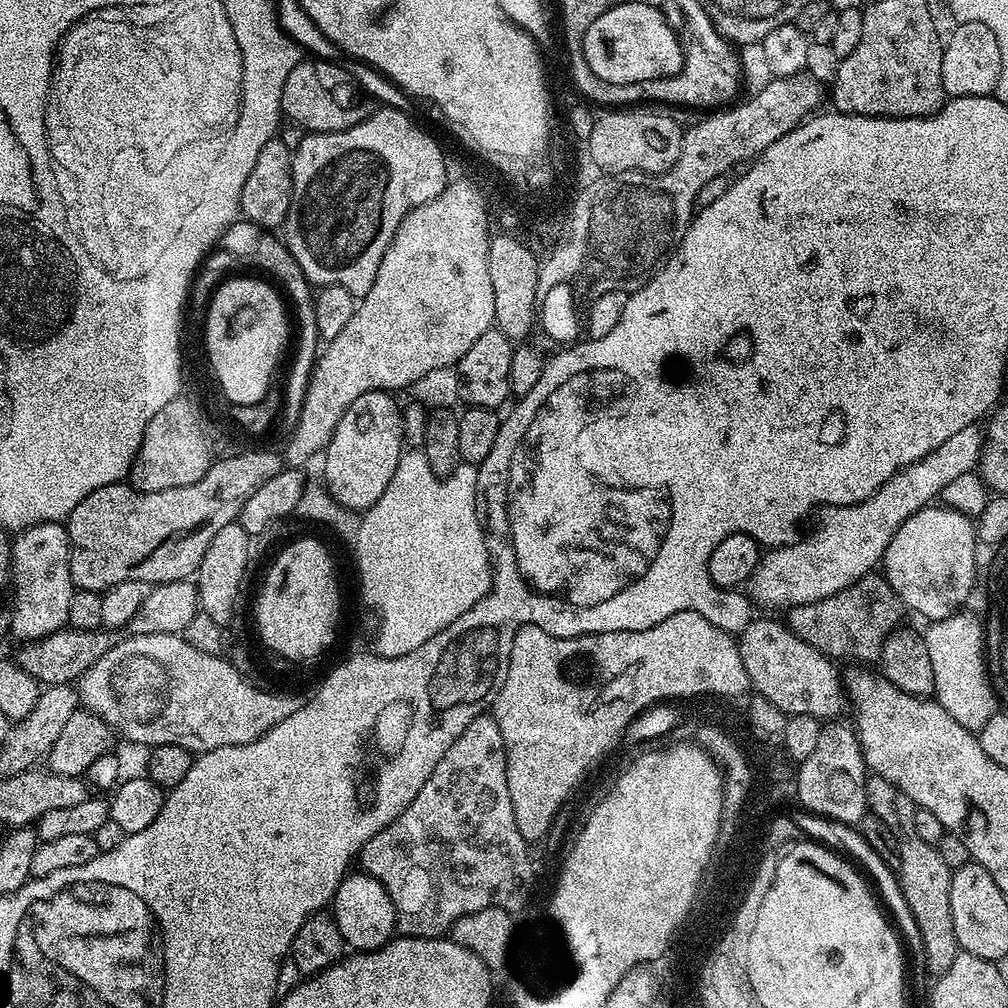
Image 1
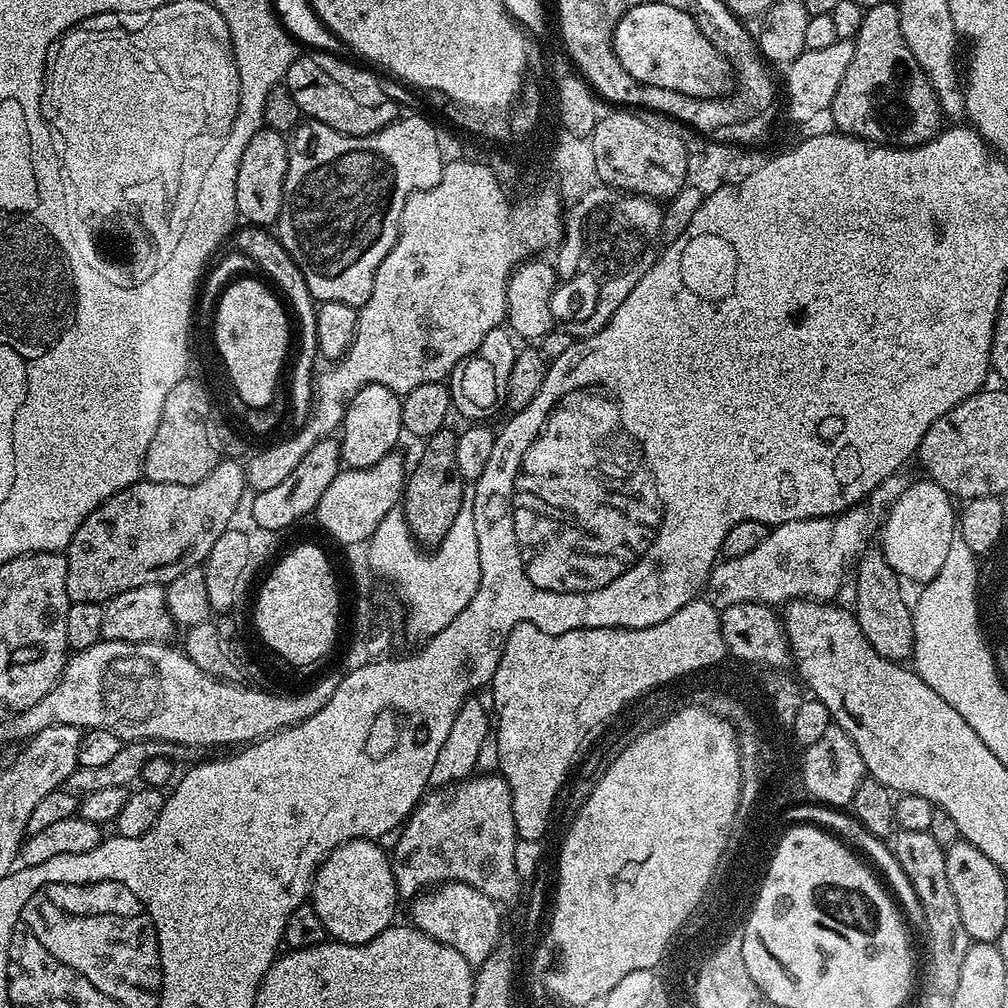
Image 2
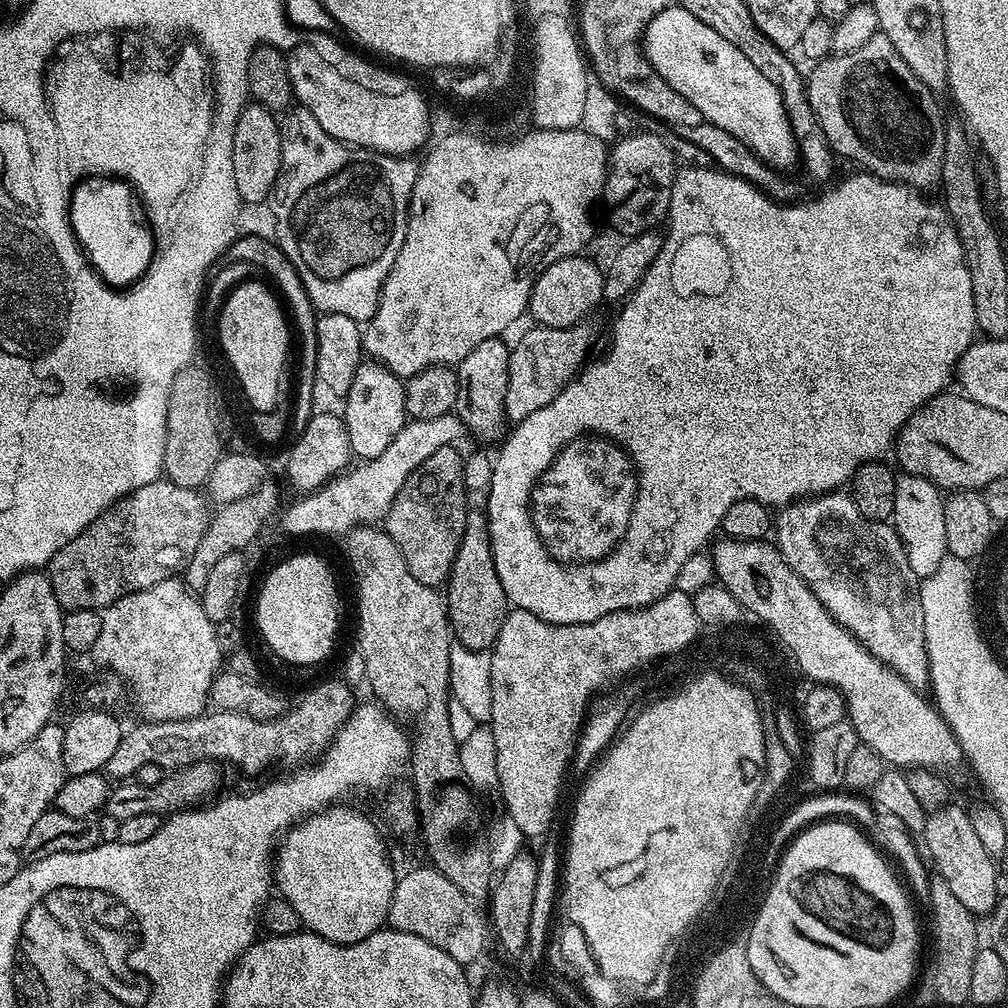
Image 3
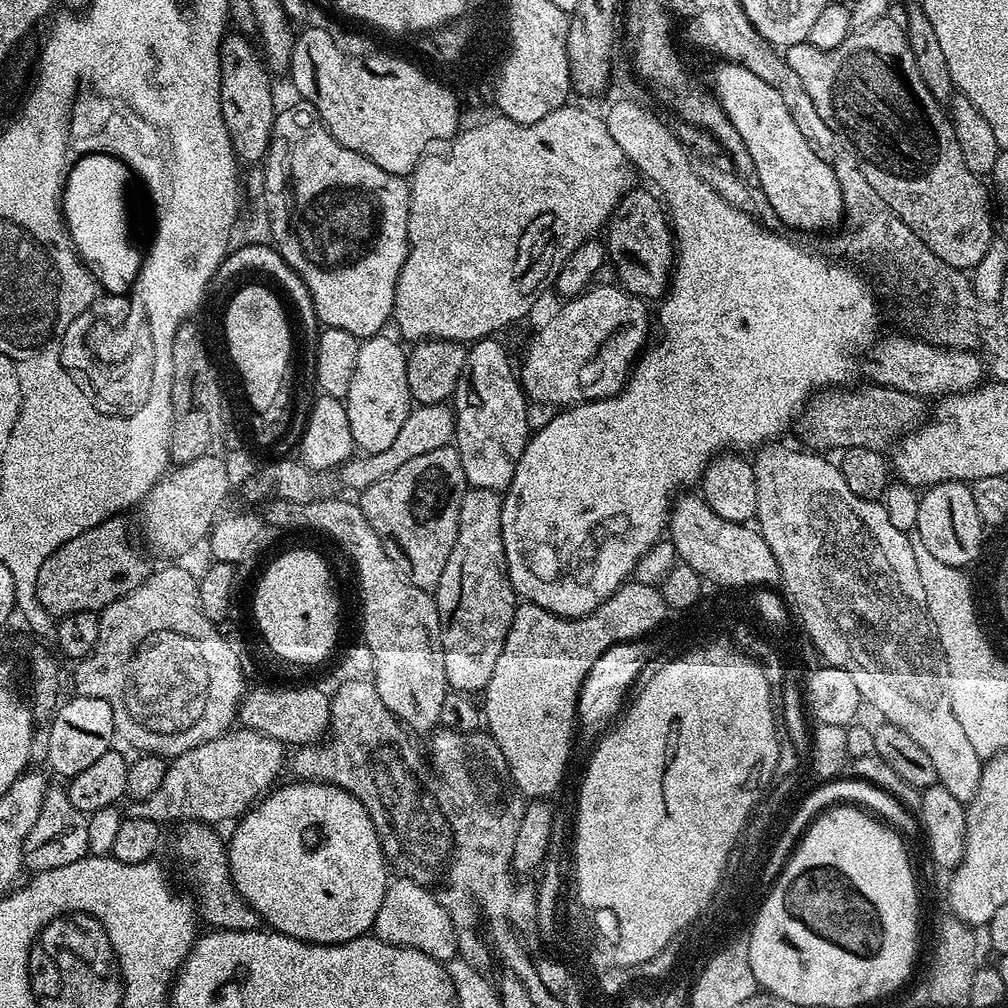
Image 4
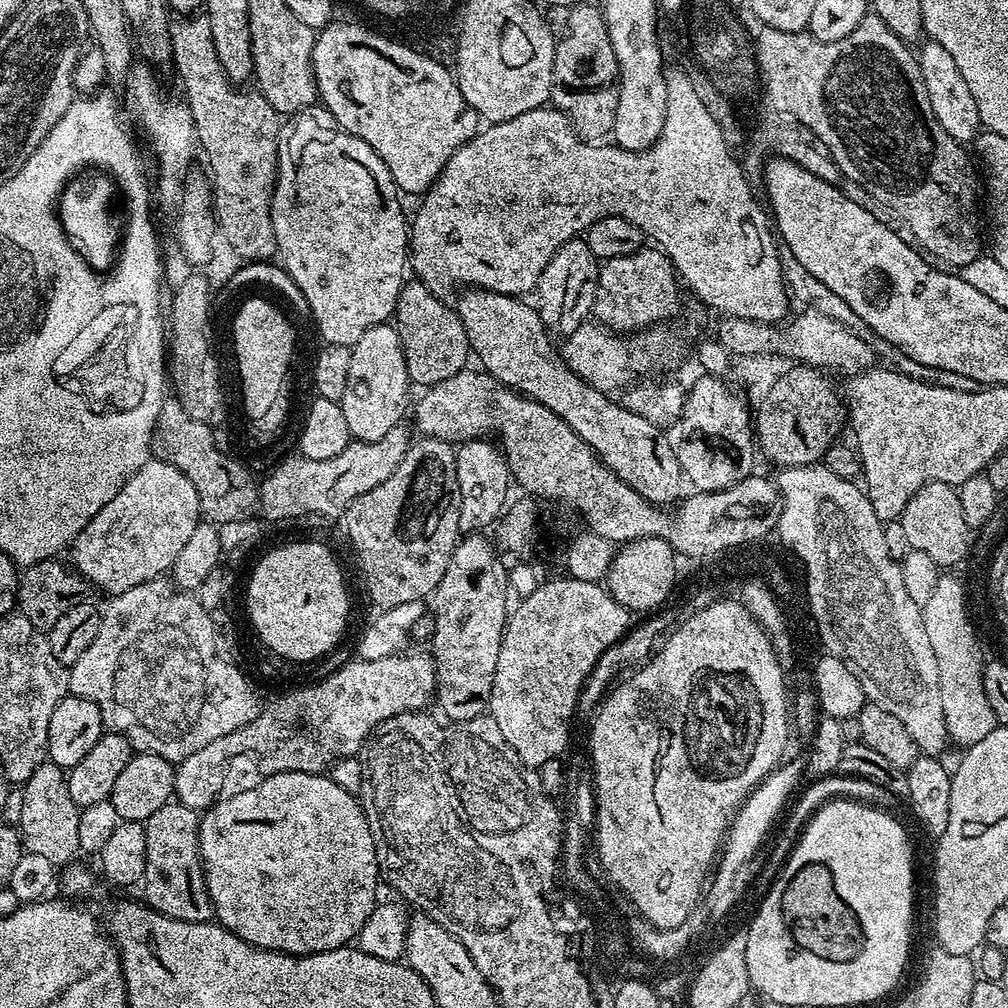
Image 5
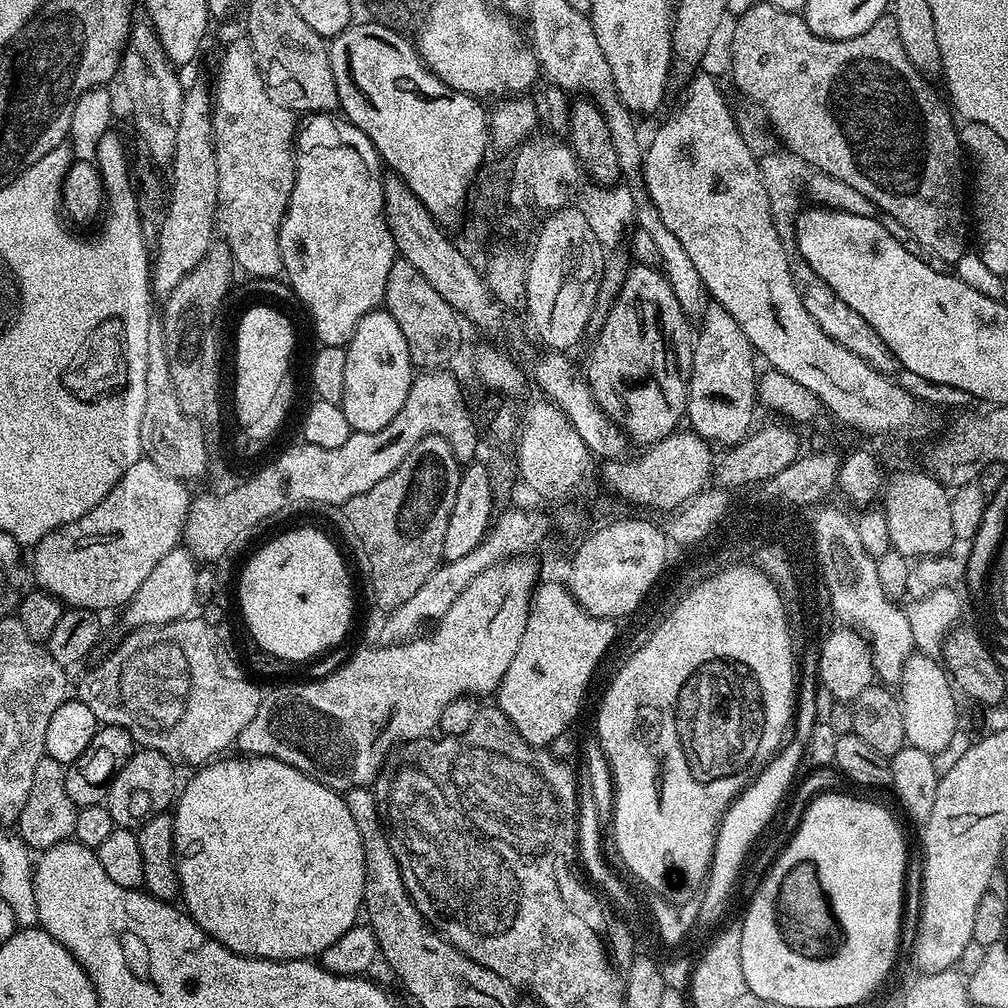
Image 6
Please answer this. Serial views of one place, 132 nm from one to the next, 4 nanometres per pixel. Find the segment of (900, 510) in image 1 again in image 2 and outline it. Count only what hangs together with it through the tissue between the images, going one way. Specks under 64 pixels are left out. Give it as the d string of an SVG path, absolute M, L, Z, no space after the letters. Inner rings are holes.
M904 474L888 476L863 502L841 511L844 512L841 516L816 514L807 520L775 525L750 554L724 558L712 565L706 598L721 610L742 602L783 606L789 600L835 601L848 567L850 572L870 538L881 531L892 504L907 490L909 483L909 477Z

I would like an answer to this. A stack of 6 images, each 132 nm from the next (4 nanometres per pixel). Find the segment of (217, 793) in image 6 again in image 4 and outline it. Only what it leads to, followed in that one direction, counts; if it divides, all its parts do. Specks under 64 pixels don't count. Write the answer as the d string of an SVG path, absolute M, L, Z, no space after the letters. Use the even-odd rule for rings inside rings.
M292 782L285 788L277 787L269 791L255 806L248 809L239 817L236 829L232 832L232 841L227 841L228 869L232 875L232 885L240 898L260 915L261 921L271 931L280 932L295 940L305 940L307 944L341 944L347 940L353 940L359 936L373 931L378 918L378 906L382 906L382 898L386 894L390 883L390 871L384 861L383 850L380 848L379 836L366 806L352 796L344 788L338 788L333 784L317 782Z

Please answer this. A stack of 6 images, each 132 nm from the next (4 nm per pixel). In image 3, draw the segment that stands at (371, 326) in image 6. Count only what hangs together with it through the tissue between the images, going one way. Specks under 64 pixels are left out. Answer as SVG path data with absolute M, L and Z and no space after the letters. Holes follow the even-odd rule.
M360 363L354 374L354 382L350 382L348 395L343 397L342 400L342 404L344 404L342 415L346 426L346 434L350 434L353 457L359 458L361 461L373 460L378 458L378 454L382 454L382 450L386 450L386 446L390 446L390 442L394 442L394 434L398 434L398 430L402 430L402 426L406 423L406 413L402 403L404 386L405 381L394 375L385 364Z

